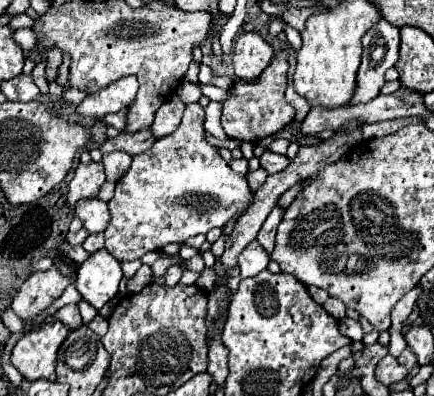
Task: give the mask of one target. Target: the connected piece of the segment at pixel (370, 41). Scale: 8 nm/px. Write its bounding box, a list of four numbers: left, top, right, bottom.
[348,19,400,105]

